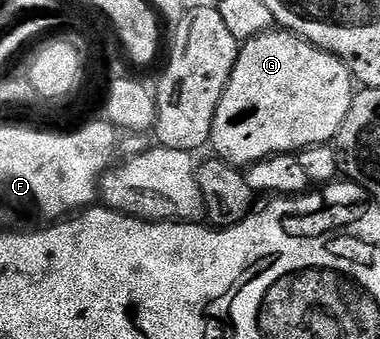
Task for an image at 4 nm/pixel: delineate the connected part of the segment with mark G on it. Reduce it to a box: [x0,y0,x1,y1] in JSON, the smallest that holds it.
[209,28,355,168]

